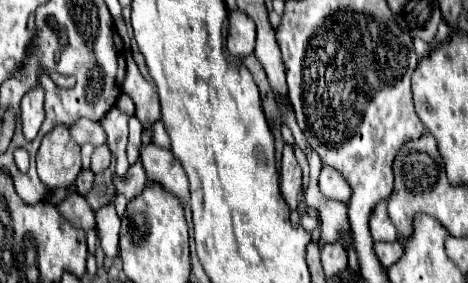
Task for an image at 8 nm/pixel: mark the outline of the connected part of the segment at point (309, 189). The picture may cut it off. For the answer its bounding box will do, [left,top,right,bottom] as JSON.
[280,106,348,248]

